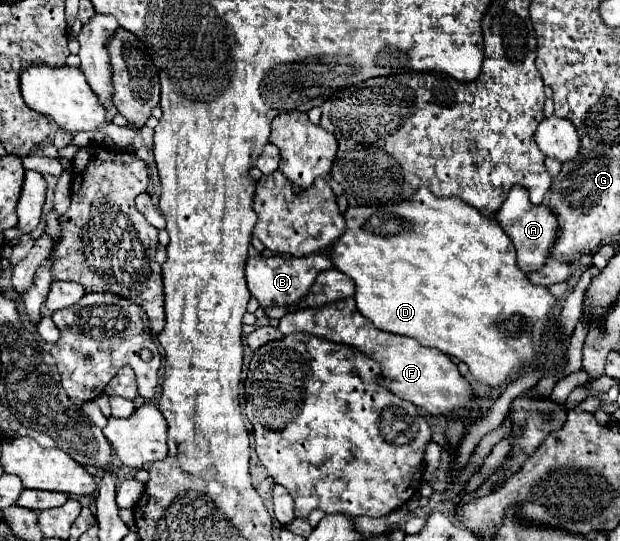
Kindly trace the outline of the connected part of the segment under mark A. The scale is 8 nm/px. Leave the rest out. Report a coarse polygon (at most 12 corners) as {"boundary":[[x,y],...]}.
{"boundary":[[514,186],[496,222],[518,268],[540,270],[556,240],[556,216]]}

